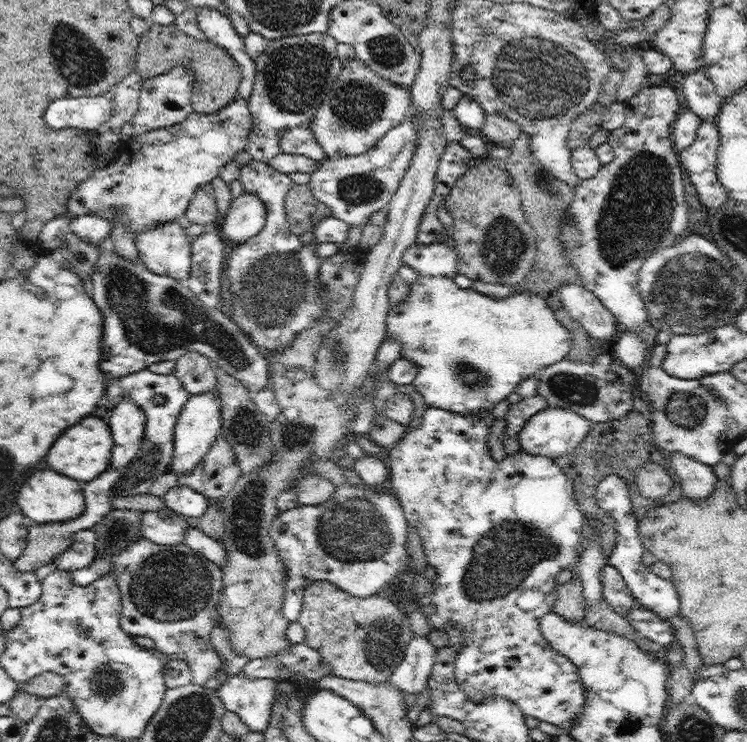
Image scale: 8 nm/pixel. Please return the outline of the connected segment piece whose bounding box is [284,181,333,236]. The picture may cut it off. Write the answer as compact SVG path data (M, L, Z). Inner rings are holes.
M307 181L292 183L288 190L284 208L286 208L286 218L290 224L289 231L298 236L313 230L313 228L330 217L333 212L324 202L316 200L310 184Z

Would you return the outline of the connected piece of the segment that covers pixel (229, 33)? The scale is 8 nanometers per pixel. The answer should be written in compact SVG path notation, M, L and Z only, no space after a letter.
M205 5L198 7L196 20L207 40L226 49L240 67L243 77L238 95L248 101L253 89L256 67L255 61L246 54L244 38L236 32L230 17L213 7Z

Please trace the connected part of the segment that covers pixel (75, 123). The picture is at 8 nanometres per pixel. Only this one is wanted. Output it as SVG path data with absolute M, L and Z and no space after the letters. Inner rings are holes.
M112 92L94 97L80 96L74 100L60 98L46 108L44 122L54 130L84 129L94 134L97 128L112 116L112 110L114 110Z

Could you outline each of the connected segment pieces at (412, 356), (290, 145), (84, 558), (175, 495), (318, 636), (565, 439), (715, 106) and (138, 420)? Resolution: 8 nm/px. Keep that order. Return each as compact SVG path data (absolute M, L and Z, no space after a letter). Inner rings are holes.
M422 276L411 284L411 290L408 297L403 300L401 304L397 306L389 306L387 318L386 318L386 335L385 341L395 340L402 342L401 358L406 360L412 360L416 366L418 366L418 373L412 381L413 388L423 397L424 403L431 408L442 408L454 412L456 414L470 414L470 416L482 416L484 412L491 412L495 408L496 404L506 401L508 396L517 391L522 380L535 376L537 372L540 372L543 368L561 361L566 358L566 355L570 353L570 347L572 347L573 339L571 336L575 334L570 333L558 320L554 317L552 308L548 307L548 304L540 298L530 293L522 292L517 294L512 292L507 298L493 298L479 294L473 289L459 288L450 278L434 278L428 276Z
M311 124L284 132L280 138L280 147L284 153L301 154L316 162L327 157L326 152L322 150L322 146L318 144L316 136L312 132Z
M92 529L82 530L75 535L72 544L66 548L66 552L58 554L50 562L55 563L58 569L83 569L88 567L97 556L97 537Z
M185 484L176 485L163 496L164 502L172 511L180 513L187 520L194 522L209 507L211 500Z
M316 581L306 587L297 621L305 630L305 643L319 652L324 664L332 670L332 675L350 680L362 680L374 686L388 681L388 677L404 659L406 647L413 638L408 614L398 609L388 597L382 597L378 593L366 598L350 596L338 586L332 586L326 581Z
M547 407L530 417L517 436L522 451L534 456L556 458L574 452L590 432L590 427L592 422L576 411Z
M705 68L692 70L682 79L684 80L682 90L689 110L692 110L701 121L717 122L721 109L720 95L716 93L716 87L709 79L707 70Z
M121 396L119 402L111 407L104 414L113 436L109 475L136 456L142 446L146 426L144 409L138 407L130 396Z

